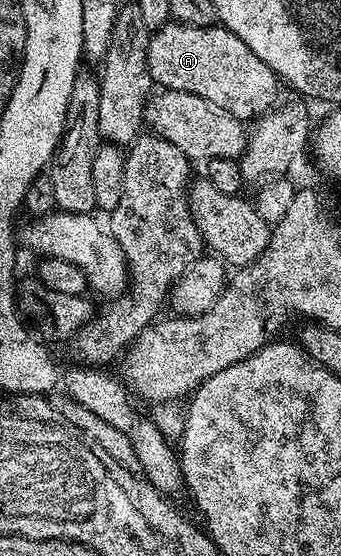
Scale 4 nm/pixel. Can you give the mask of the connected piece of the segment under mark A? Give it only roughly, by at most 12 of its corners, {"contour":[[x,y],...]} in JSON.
{"contour":[[220,25],[149,36],[158,88],[242,121],[272,111],[276,73]]}

